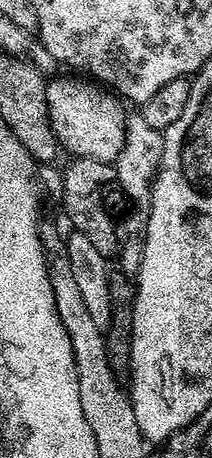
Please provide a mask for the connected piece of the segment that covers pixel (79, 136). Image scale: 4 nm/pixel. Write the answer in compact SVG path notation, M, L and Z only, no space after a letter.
M81 77L75 78L79 79L48 80L45 100L49 106L49 122L53 125L53 135L64 150L66 147L70 151L70 156L112 164L125 147L127 111L121 108L122 100L104 86Z

